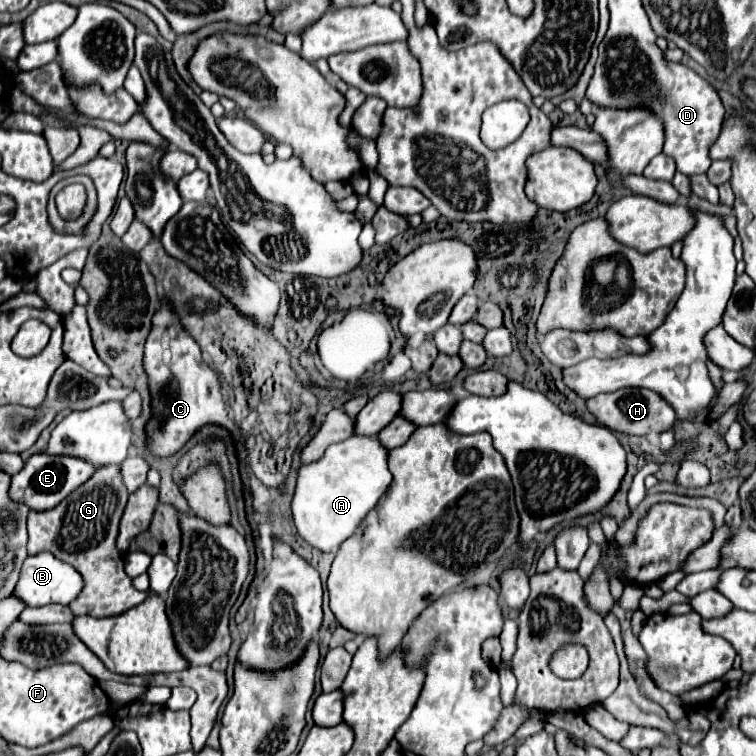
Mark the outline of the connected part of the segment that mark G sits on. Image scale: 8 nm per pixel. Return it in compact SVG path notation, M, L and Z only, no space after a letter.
M104 466L96 470L94 476L84 482L70 498L64 498L54 510L36 514L28 514L28 554L52 552L62 562L76 568L82 576L84 586L74 602L68 606L62 604L46 604L38 608L24 608L20 620L26 624L54 624L54 622L70 622L78 614L90 616L116 616L126 612L128 608L144 602L150 592L140 592L132 586L130 576L124 572L122 554L116 550L114 538L118 534L118 522L126 508L128 492L120 484L118 466Z

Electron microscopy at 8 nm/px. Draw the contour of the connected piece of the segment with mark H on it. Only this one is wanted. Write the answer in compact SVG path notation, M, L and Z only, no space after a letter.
M626 388L626 390L618 390L618 392L598 394L594 398L588 398L586 406L598 418L598 422L604 424L606 428L622 432L622 434L632 434L632 436L666 432L672 428L672 424L676 420L674 408L666 400L662 400L662 396L658 396L646 388Z

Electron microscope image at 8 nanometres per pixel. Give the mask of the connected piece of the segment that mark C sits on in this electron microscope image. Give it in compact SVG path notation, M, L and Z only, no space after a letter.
M162 306L154 314L152 332L146 340L144 350L144 372L148 376L152 408L152 416L148 418L144 430L146 448L152 456L174 456L202 426L216 424L222 428L230 428L224 410L226 402L220 394L218 374L202 362L198 344L186 334L186 330L182 330L178 318L174 318L168 306Z

